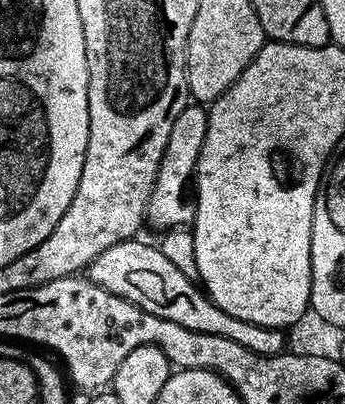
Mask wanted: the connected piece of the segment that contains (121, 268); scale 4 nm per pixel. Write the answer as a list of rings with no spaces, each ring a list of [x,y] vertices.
[[[132,240],[118,242],[113,248],[105,248],[101,256],[97,256],[85,269],[86,277],[93,284],[137,304],[145,312],[153,312],[153,316],[161,316],[161,320],[173,320],[173,324],[181,324],[181,328],[189,328],[193,332],[209,332],[213,336],[225,336],[229,340],[237,340],[241,348],[249,348],[249,352],[269,358],[272,354],[284,353],[284,331],[278,326],[258,326],[245,320],[237,320],[237,316],[229,316],[217,304],[207,297],[196,283],[184,276],[179,269],[159,250],[158,245]]]

